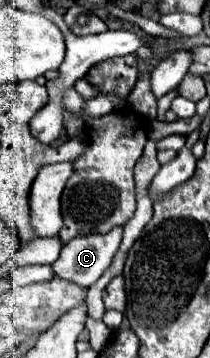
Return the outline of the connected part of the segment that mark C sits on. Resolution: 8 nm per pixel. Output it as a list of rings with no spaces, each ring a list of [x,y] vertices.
[[[113,228],[107,234],[77,236],[63,244],[59,258],[53,262],[53,272],[59,278],[73,280],[79,286],[89,288],[109,268],[119,244],[123,228]]]

